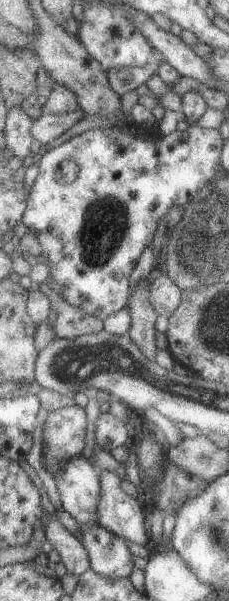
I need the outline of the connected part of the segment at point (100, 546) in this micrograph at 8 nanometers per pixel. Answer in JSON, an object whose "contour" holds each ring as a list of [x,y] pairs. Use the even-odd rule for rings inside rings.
{"contour":[[[77,523],[82,531],[82,544],[88,551],[89,569],[99,574],[101,577],[107,577],[111,580],[126,579],[132,570],[132,555],[126,548],[126,540],[117,537],[115,534],[104,530],[98,525],[82,525]]]}

